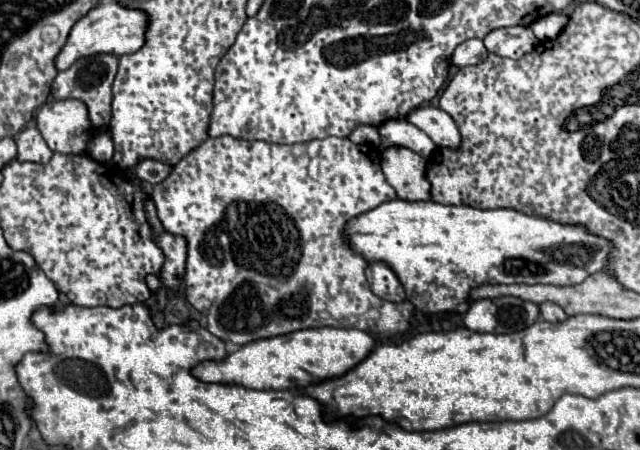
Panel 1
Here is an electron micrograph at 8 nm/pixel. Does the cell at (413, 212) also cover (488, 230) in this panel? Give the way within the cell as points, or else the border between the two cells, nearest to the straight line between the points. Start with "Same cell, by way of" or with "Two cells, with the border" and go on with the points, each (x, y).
Same cell, by way of (468, 229)

